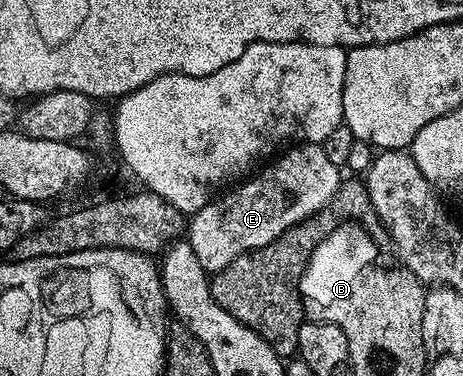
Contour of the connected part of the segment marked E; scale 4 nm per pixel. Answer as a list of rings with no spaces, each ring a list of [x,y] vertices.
[[[322,145],[287,147],[257,174],[222,194],[227,196],[219,195],[189,217],[188,239],[192,251],[200,258],[200,266],[204,266],[206,273],[220,272],[240,258],[240,254],[283,239],[291,228],[319,212],[336,194],[339,183],[340,169],[324,154]]]

